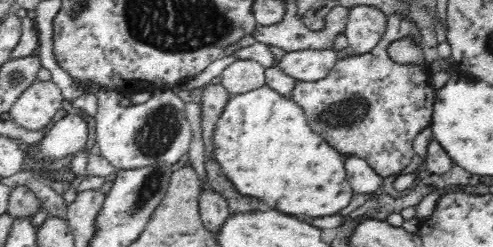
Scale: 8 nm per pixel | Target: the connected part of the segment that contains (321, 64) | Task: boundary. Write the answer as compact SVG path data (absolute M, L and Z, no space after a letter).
M334 49L326 51L292 51L273 59L273 65L296 82L316 82L324 79L338 63Z

